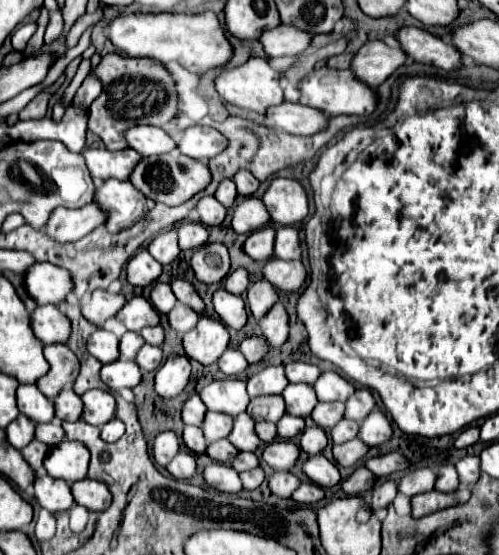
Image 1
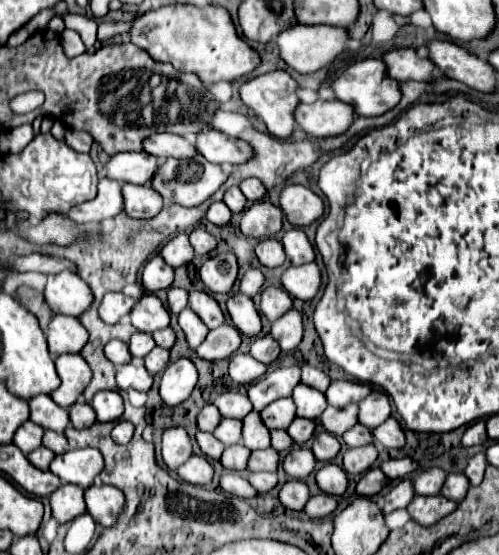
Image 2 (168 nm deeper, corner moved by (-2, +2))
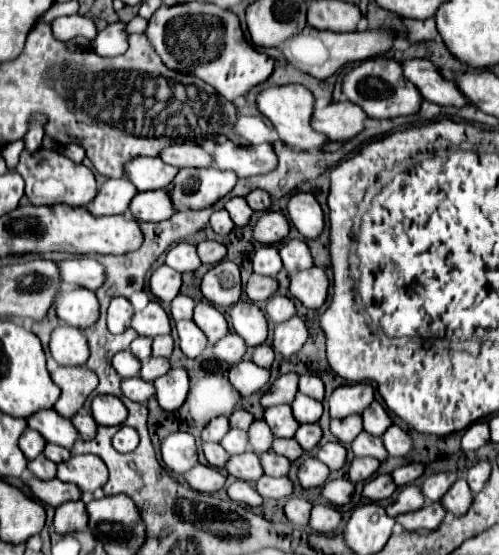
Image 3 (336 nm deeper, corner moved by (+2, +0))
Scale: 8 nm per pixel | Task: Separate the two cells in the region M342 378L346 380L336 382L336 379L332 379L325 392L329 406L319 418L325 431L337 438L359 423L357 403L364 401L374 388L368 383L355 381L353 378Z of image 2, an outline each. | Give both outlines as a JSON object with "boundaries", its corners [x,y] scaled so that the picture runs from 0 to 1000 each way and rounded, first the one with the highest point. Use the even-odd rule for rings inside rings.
{"boundaries":[[[[685,679],[693,685],[665,683],[657,703],[653,703],[653,721],[659,732],[689,735],[695,728],[729,723],[745,708],[749,695],[737,690],[711,686],[707,681]]],[[[715,726],[695,728],[689,735],[657,732],[643,746],[639,757],[651,777],[681,789],[681,786],[695,780],[695,775],[719,762],[717,744],[719,733]]]]}

